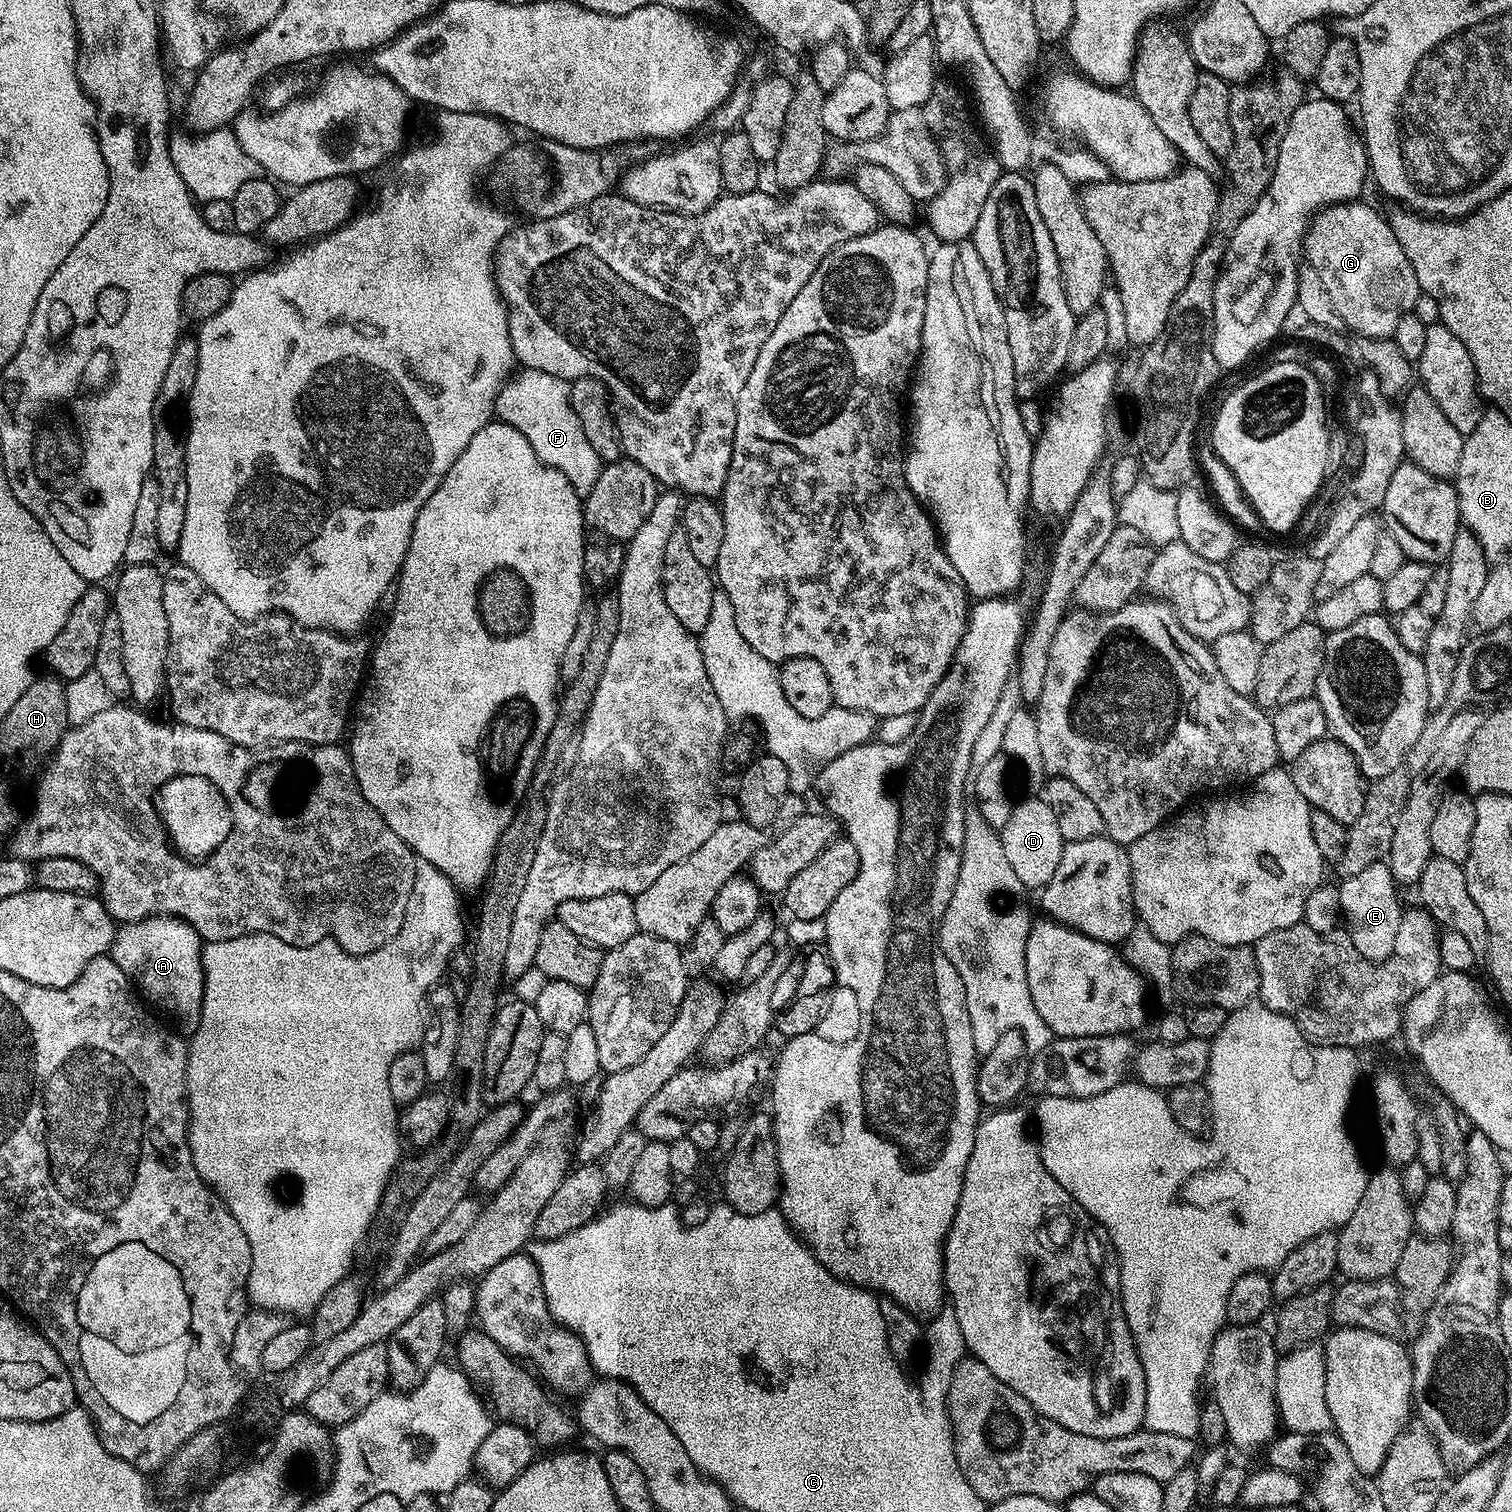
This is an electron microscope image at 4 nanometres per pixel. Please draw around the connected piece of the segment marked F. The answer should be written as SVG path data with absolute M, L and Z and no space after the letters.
M524 368L502 386L494 412L499 423L514 426L514 430L518 430L518 434L522 434L526 442L530 442L534 454L538 454L543 464L557 468L574 491L586 494L594 486L594 482L598 482L602 462L594 446L590 446L586 434L582 434L582 422L578 422L578 414L574 414L568 397L569 387L569 381L554 374Z

